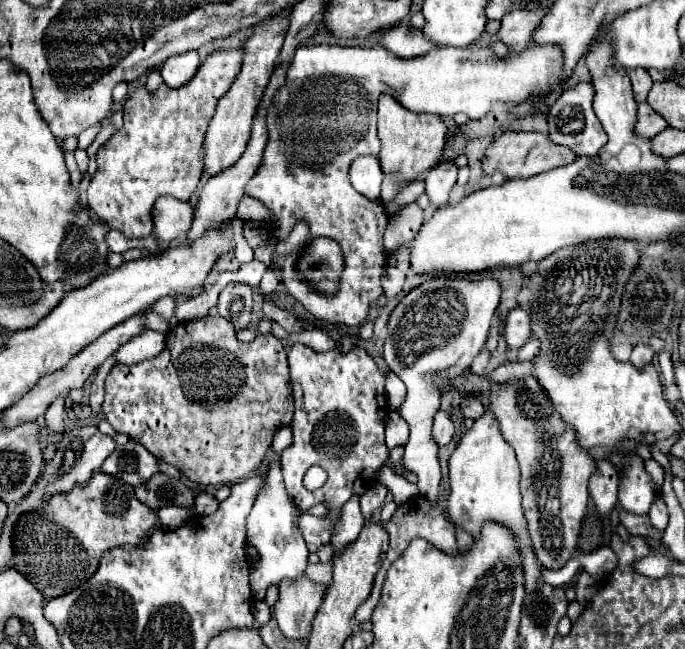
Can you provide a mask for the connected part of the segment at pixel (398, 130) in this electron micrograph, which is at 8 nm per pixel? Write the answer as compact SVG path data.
M382 94L378 100L378 136L382 142L382 150L378 154L378 160L382 164L384 172L396 172L402 180L416 180L430 168L434 168L440 158L446 144L446 124L436 114L416 114L408 108L404 108L394 96Z

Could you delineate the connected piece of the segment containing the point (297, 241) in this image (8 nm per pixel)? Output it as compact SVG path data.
M298 222L298 224L300 226L294 226L290 236L276 246L276 252L274 252L276 256L284 256L284 254L292 252L294 248L300 248L306 242L306 238L308 238L308 222Z

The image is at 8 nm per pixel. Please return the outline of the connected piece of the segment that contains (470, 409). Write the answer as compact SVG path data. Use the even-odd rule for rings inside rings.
M474 398L462 400L460 408L462 408L462 414L464 414L466 418L472 418L472 420L478 420L478 418L486 412L484 406L482 406L482 402L480 402L480 400L474 400Z

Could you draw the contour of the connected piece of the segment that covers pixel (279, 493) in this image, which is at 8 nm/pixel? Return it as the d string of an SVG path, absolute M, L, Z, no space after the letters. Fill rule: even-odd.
M272 462L266 478L268 486L258 494L258 500L254 502L254 508L248 516L248 542L254 544L260 554L260 560L250 572L250 588L256 600L264 598L270 584L280 584L282 580L298 580L300 576L304 576L304 570L308 566L308 548L296 524L298 508L294 508L294 502L290 500L290 496L286 496L280 464Z

